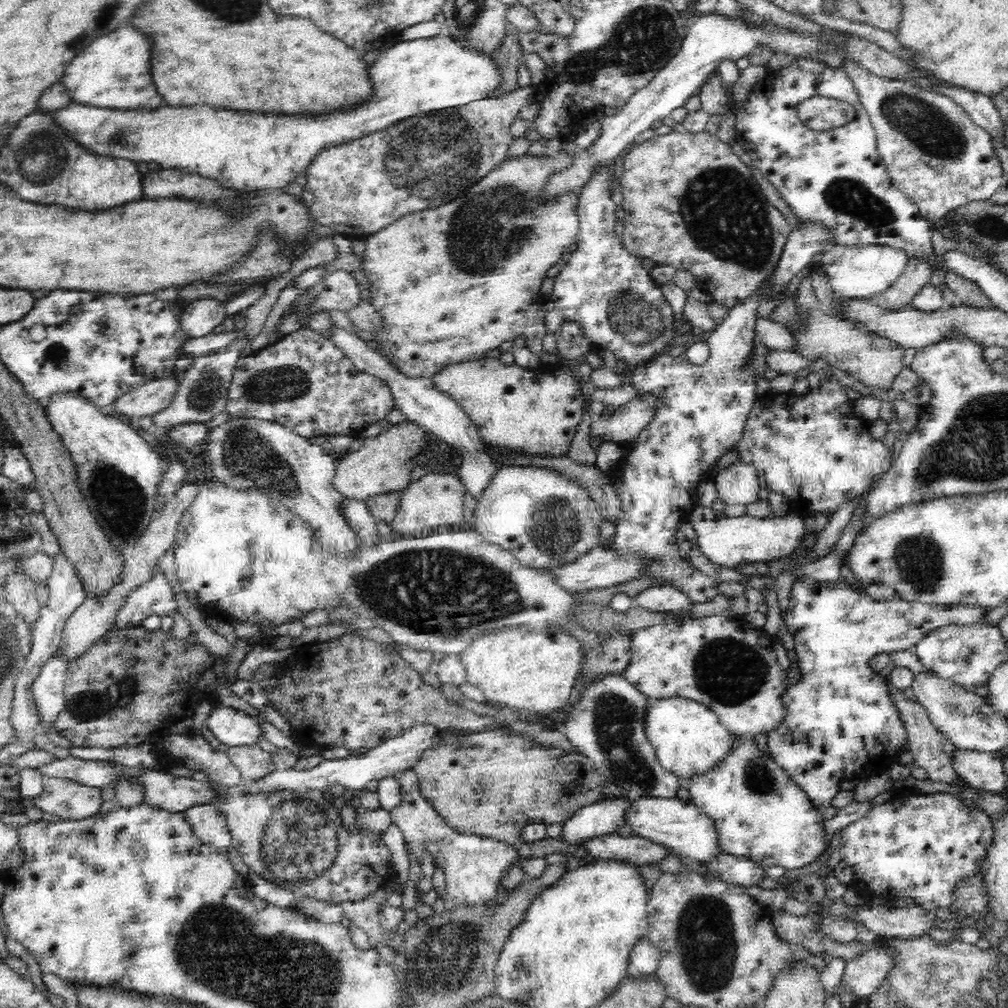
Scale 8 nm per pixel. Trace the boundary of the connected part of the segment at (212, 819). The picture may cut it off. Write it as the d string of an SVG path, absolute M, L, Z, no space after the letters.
M203 805L194 806L182 814L203 844L214 848L218 854L227 855L233 843L224 815L220 811L212 805Z

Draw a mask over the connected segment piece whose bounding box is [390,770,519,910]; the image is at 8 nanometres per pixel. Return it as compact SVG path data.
M414 770L398 772L398 774L394 774L394 777L401 786L402 802L396 806L396 809L390 811L392 823L402 830L401 834L404 837L408 854L420 859L422 865L422 855L424 855L425 851L428 851L432 855L434 863L444 871L446 882L445 910L452 910L458 905L485 905L487 901L496 896L498 886L500 886L500 878L504 876L502 870L510 869L519 860L518 850L503 841L461 834L451 828L446 823L446 820L440 814L437 814L435 809L421 796L418 777Z

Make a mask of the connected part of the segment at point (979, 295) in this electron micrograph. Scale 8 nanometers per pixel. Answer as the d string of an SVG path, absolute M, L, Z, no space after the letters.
M945 269L945 283L950 290L955 292L955 304L966 305L971 308L994 309L994 304L990 301L984 291L970 280L963 276L954 274L951 270Z

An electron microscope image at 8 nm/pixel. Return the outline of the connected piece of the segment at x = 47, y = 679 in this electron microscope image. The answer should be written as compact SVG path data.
M59 650L42 666L40 674L32 683L31 693L37 708L39 724L48 730L55 724L58 714L65 708L65 680L69 662Z

